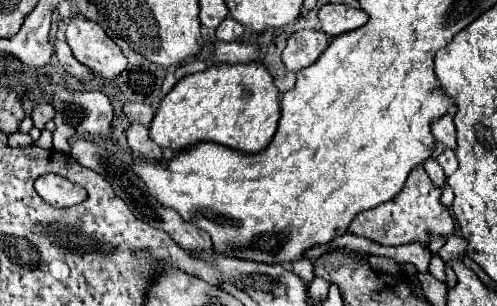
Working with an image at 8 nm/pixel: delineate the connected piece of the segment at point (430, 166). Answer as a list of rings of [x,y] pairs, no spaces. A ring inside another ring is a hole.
[[[427,159],[427,161],[423,163],[423,169],[427,171],[427,175],[431,177],[431,181],[433,181],[439,189],[445,187],[445,175],[443,175],[443,169],[435,163],[435,159]]]

